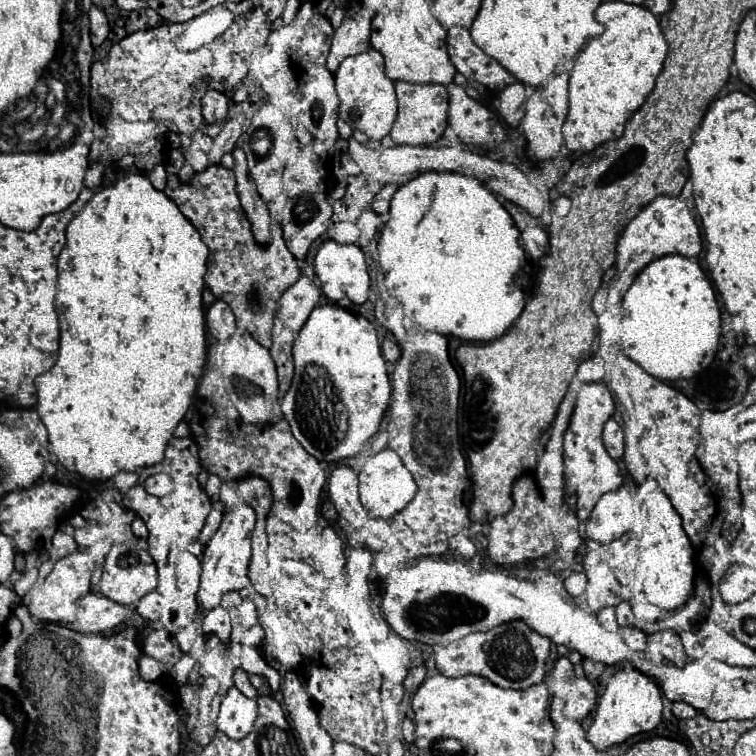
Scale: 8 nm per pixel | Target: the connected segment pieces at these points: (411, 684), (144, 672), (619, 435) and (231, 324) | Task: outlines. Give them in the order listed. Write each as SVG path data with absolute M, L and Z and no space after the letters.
M415 666L409 670L409 676L405 678L405 688L409 692L415 692L417 686L425 680L425 666Z
M141 654L141 658L139 658L139 672L141 672L141 678L145 678L145 680L157 680L163 674L167 674L167 666L163 666L155 658L149 658L149 656Z
M611 418L607 424L605 424L605 430L603 430L603 444L609 452L609 456L613 460L621 458L623 456L623 448L625 448L625 434L623 434L623 428Z
M217 300L209 310L206 310L205 320L208 333L215 336L215 340L219 342L237 334L235 316L223 300Z

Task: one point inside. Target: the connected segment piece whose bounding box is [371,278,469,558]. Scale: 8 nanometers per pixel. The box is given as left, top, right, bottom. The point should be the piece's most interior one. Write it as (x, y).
(423, 409)

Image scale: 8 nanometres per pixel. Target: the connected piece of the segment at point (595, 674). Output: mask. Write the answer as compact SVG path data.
M585 658L585 660L583 660L583 670L585 670L585 678L593 682L593 680L597 680L597 678L601 676L601 672L603 672L603 664Z

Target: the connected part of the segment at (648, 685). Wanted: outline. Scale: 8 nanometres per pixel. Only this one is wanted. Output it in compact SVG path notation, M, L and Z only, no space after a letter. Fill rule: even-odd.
M635 668L619 670L617 674L611 676L605 692L597 702L593 722L587 730L587 740L595 744L599 750L623 744L639 732L651 732L653 728L657 728L662 722L662 712L663 698L655 679Z

